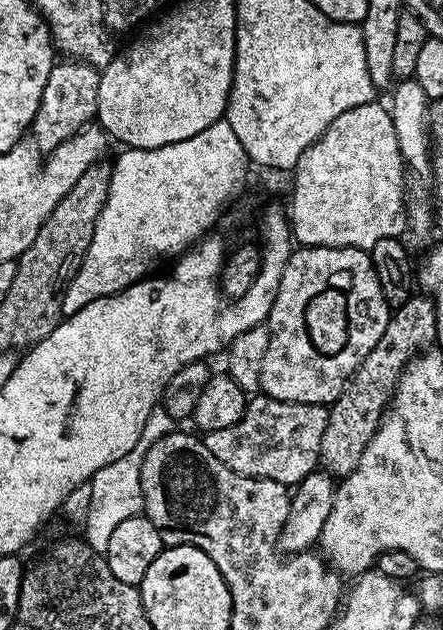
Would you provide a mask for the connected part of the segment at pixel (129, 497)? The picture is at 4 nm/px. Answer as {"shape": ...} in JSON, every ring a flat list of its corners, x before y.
{"shape":[[163,404,153,408,148,415,147,423,143,426,143,434,139,442,132,447,122,458,103,468,93,475,90,480,91,501,88,516,83,522,83,538,93,550,105,553,111,540,112,531,126,518,140,515,144,511,145,499,142,494,142,464,146,452,150,450,155,441,165,437,176,429,177,421,167,412]]}

